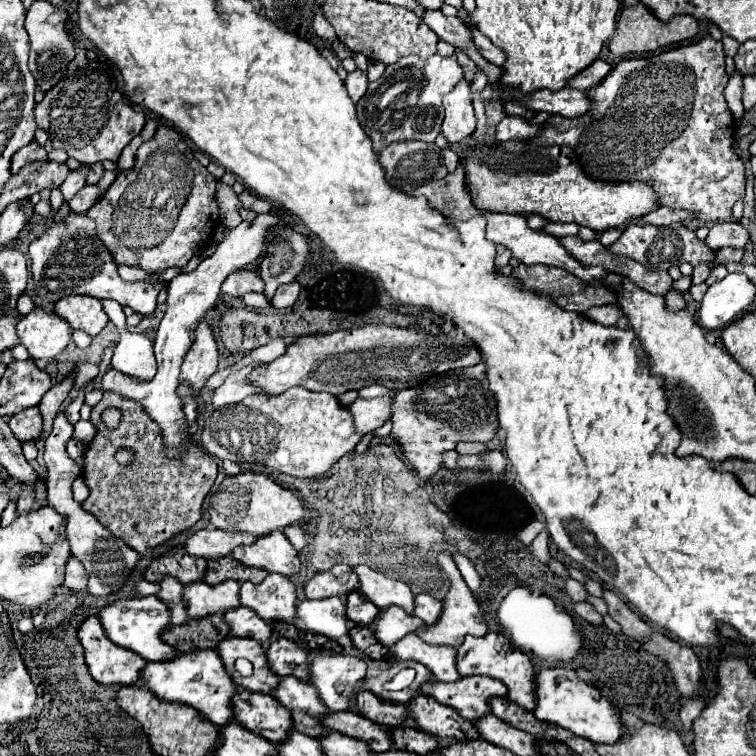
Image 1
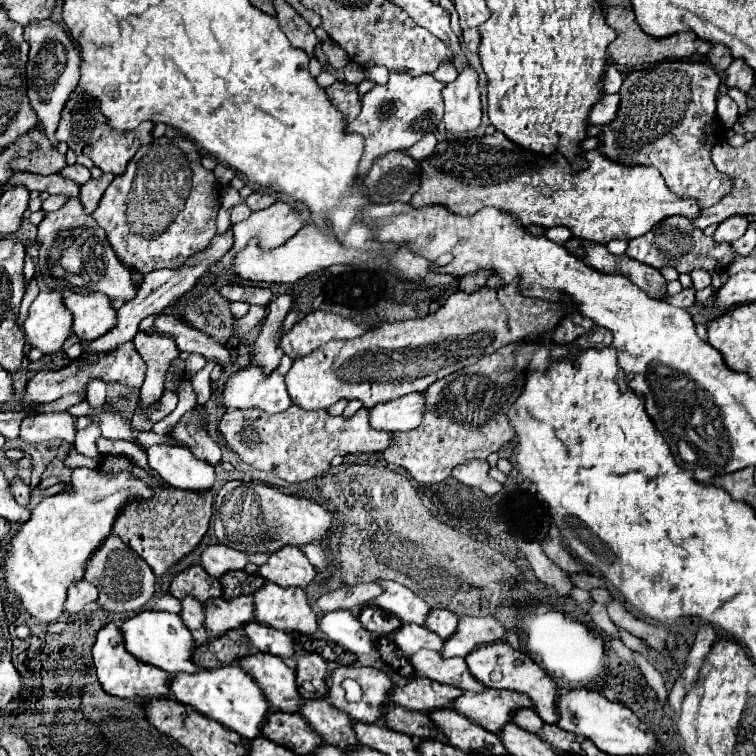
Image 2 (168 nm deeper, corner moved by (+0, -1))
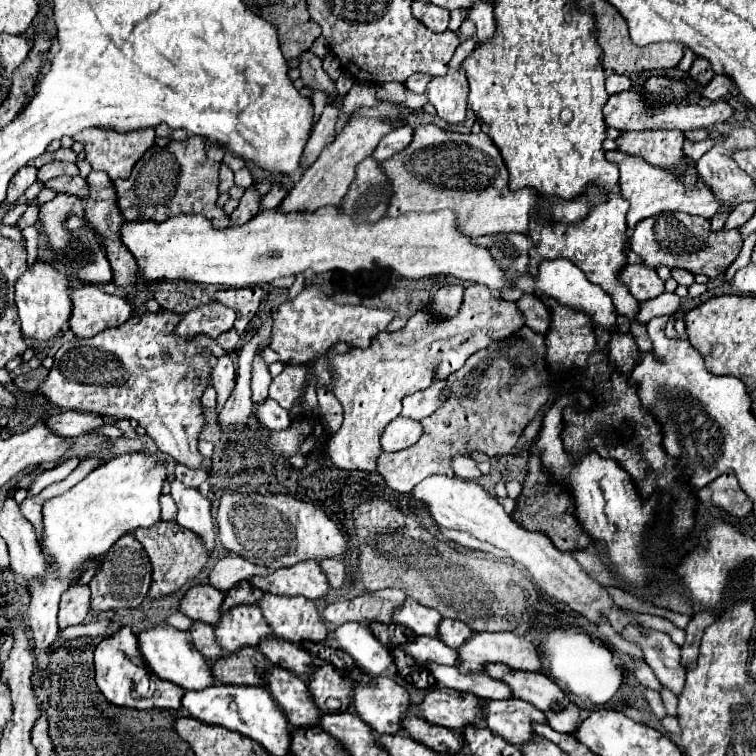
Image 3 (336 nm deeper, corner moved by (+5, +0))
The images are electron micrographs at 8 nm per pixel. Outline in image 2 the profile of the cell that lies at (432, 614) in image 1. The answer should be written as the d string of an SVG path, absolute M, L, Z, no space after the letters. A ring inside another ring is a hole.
M432 610L428 620L426 620L426 628L436 632L442 640L448 640L458 626L458 616L448 612L448 610Z

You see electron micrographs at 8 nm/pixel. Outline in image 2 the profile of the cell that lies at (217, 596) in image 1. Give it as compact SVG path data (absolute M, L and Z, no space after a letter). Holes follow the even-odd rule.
M238 596L236 600L230 602L226 602L224 598L210 600L204 608L204 614L206 614L204 626L212 638L224 636L224 632L228 630L238 630L244 624L256 622L252 596Z

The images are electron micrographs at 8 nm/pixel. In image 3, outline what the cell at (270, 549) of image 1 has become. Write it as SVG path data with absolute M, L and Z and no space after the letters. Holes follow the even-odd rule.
M301 561L293 567L281 567L267 577L249 579L261 591L275 595L303 595L307 599L319 599L327 593L329 583L325 573L319 569L317 561Z

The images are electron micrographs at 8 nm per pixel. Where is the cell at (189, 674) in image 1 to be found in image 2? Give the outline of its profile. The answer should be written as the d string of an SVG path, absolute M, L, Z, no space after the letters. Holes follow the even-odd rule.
M238 664L200 670L198 674L176 674L170 692L180 704L196 708L196 712L224 724L248 740L252 740L252 736L262 736L262 726L272 710L264 692L260 692L260 686Z

